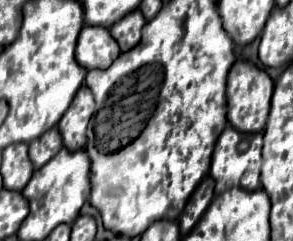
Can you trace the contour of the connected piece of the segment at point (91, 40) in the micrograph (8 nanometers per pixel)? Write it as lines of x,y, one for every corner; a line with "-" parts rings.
84,26
78,36
74,56
78,64
82,64
86,70
94,68
104,70
120,56
120,48
106,28

